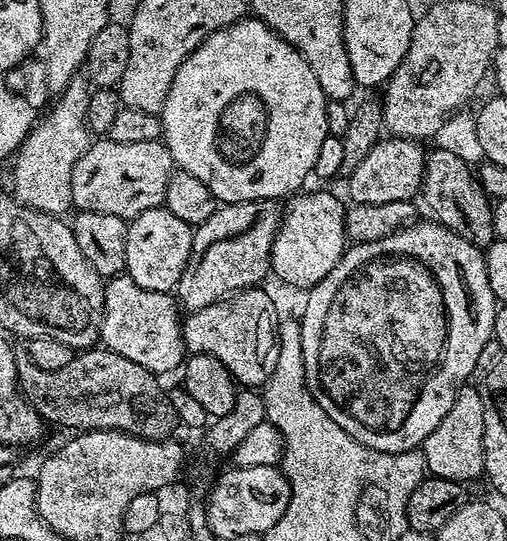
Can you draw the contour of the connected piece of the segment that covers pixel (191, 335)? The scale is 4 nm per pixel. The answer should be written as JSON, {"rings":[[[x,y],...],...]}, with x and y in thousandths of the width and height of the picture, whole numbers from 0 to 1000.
{"rings":[[[513,529],[485,530],[389,575],[375,575],[361,590],[361,625],[373,656],[414,656],[460,691],[477,717],[513,717],[535,697],[550,660],[546,608],[550,588],[542,566]]]}

